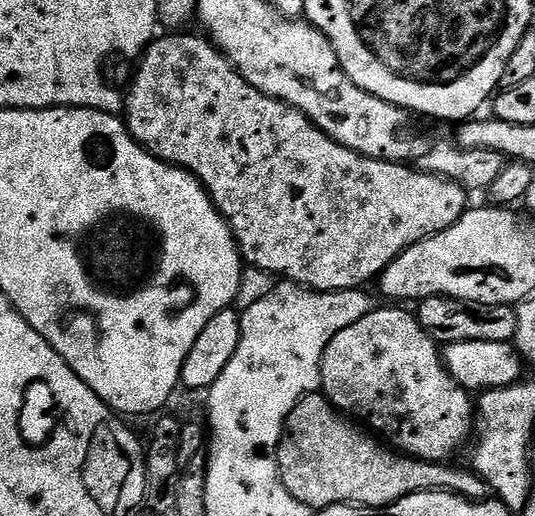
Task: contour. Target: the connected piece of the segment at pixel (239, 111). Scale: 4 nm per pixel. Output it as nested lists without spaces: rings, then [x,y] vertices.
[[[167,33],[167,36],[165,36],[164,39],[162,39],[162,37],[156,37],[147,44],[147,48],[143,50],[143,54],[139,56],[137,60],[137,66],[139,66],[139,68],[135,71],[135,80],[132,81],[131,88],[129,88],[128,91],[125,91],[125,122],[127,124],[127,132],[130,133],[151,155],[156,155],[158,159],[163,159],[167,163],[181,167],[184,171],[190,171],[191,174],[203,184],[204,189],[207,190],[207,196],[211,199],[212,203],[215,204],[220,215],[226,219],[228,226],[231,227],[231,232],[235,235],[235,244],[239,246],[240,256],[242,256],[250,266],[252,263],[252,265],[259,271],[268,271],[271,275],[284,275],[284,277],[287,278],[284,280],[290,281],[292,284],[300,287],[310,287],[313,291],[353,291],[367,285],[363,283],[369,282],[370,279],[371,282],[378,280],[379,276],[382,275],[383,270],[385,270],[386,267],[388,267],[389,264],[401,254],[401,252],[405,249],[409,249],[413,245],[417,245],[423,239],[428,239],[430,235],[436,235],[445,229],[449,229],[461,216],[463,216],[463,212],[468,210],[468,192],[464,191],[463,187],[457,185],[452,179],[443,179],[439,175],[430,175],[428,171],[421,171],[418,169],[412,169],[412,171],[410,171],[410,169],[407,168],[407,165],[404,165],[402,162],[389,163],[385,159],[369,159],[366,155],[358,155],[353,149],[341,146],[337,141],[333,141],[329,138],[328,135],[313,122],[313,120],[309,117],[305,117],[305,113],[301,113],[295,107],[288,105],[288,103],[283,103],[279,99],[274,99],[265,93],[261,93],[257,89],[253,89],[253,85],[249,85],[249,81],[245,81],[245,77],[241,77],[241,73],[237,73],[237,69],[234,65],[230,63],[219,50],[217,50],[210,39],[204,37],[202,34],[199,34],[200,36],[183,34],[187,33]]]

